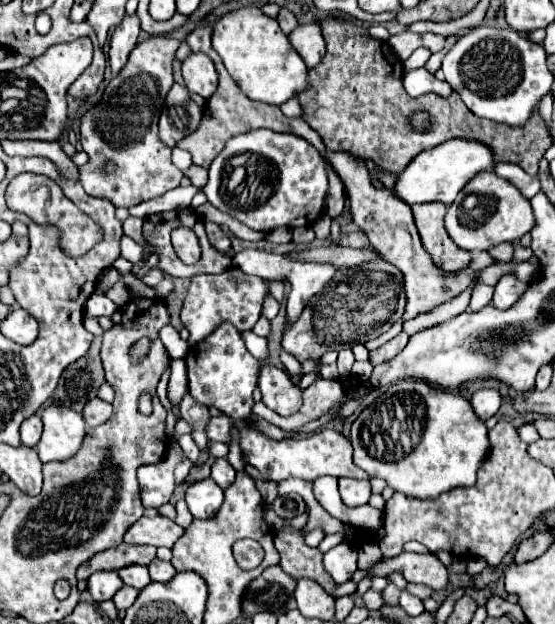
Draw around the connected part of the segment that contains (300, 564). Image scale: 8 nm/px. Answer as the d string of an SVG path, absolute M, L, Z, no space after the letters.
M281 530L275 532L275 548L281 554L281 562L279 566L283 568L285 574L289 574L291 578L313 578L315 582L319 582L329 594L335 590L335 582L331 580L331 576L325 572L323 568L323 554L317 548L309 548L303 542L301 532L293 532L293 530Z

